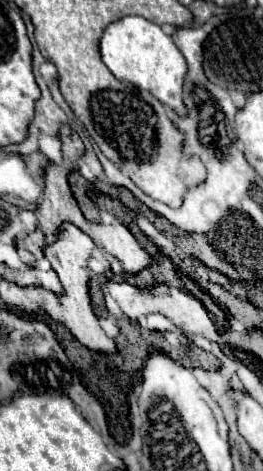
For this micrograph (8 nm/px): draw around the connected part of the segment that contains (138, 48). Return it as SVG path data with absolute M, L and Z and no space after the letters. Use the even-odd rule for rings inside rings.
M127 16L107 26L101 38L101 58L117 80L129 82L139 90L151 92L159 102L169 106L175 114L185 116L187 108L183 102L183 82L187 74L187 62L173 38L161 30L161 26L141 18Z

